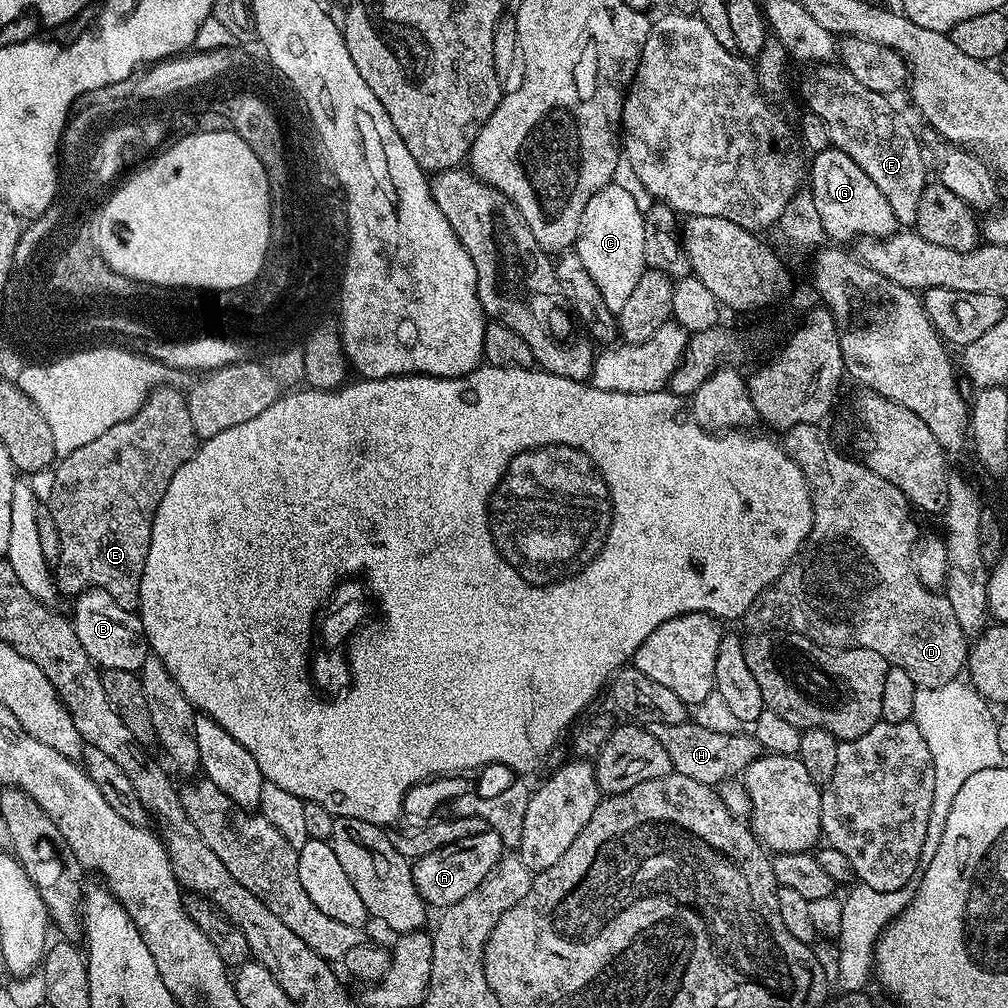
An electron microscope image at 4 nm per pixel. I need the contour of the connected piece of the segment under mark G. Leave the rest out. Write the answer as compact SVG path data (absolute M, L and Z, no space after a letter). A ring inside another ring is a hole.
M830 147L815 153L810 160L810 191L814 210L822 217L825 237L832 242L855 242L861 238L882 240L898 231L898 223L890 203L878 190L873 179L847 157L842 150Z

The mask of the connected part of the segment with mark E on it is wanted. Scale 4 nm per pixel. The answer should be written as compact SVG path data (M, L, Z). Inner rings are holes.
M164 386L159 390L148 393L148 399L144 405L133 414L126 422L118 422L118 426L110 426L106 434L94 438L94 442L86 442L86 446L78 446L69 456L59 457L58 463L54 468L54 486L52 487L52 499L50 507L54 514L54 526L58 526L58 538L62 542L62 554L60 561L54 565L54 579L57 589L64 592L69 598L75 598L88 588L101 588L110 594L126 610L136 612L140 607L140 583L142 582L142 570L146 566L146 554L150 546L150 534L152 533L152 523L154 514L162 502L162 494L166 494L166 486L170 486L170 478L178 474L178 466L182 466L188 461L197 450L198 437L194 430L194 422L190 422L190 410L185 393L176 386Z

